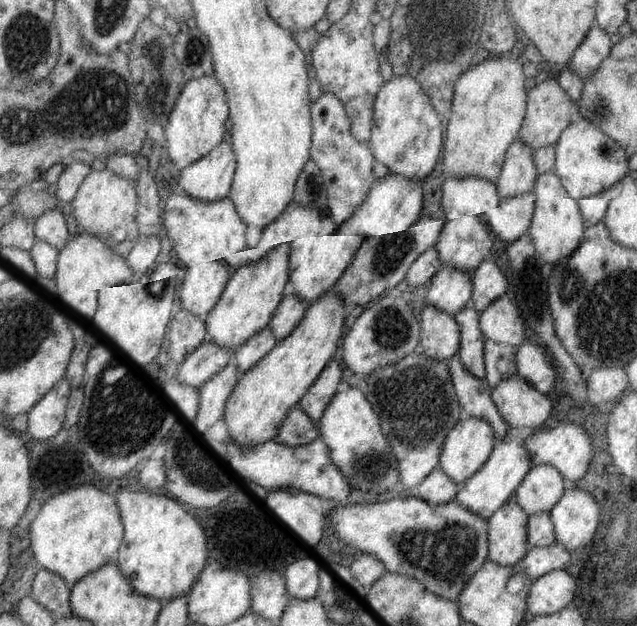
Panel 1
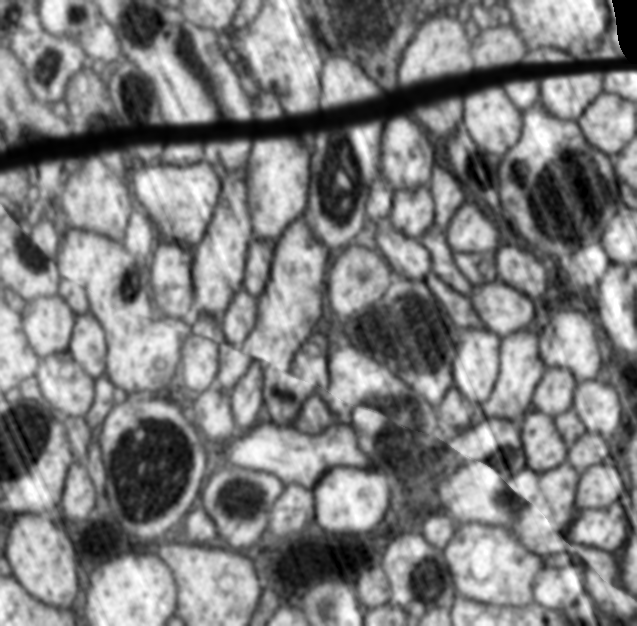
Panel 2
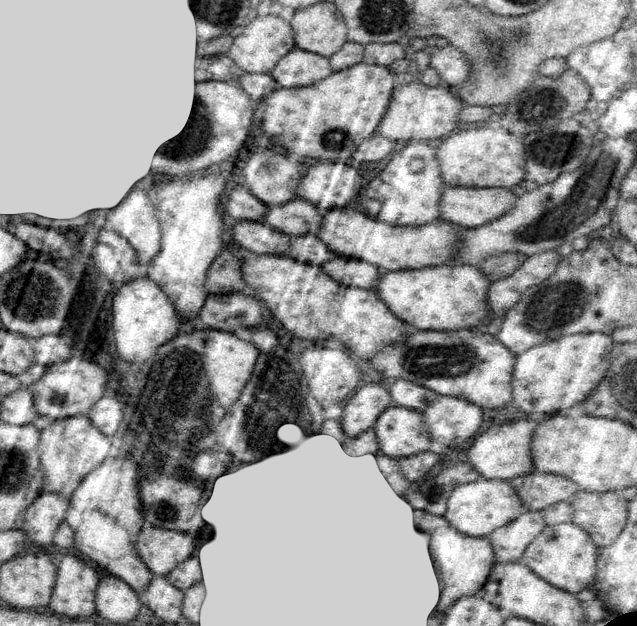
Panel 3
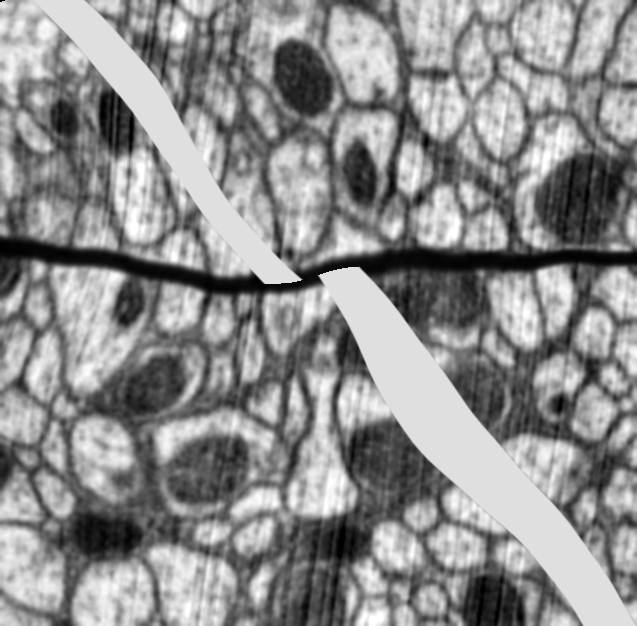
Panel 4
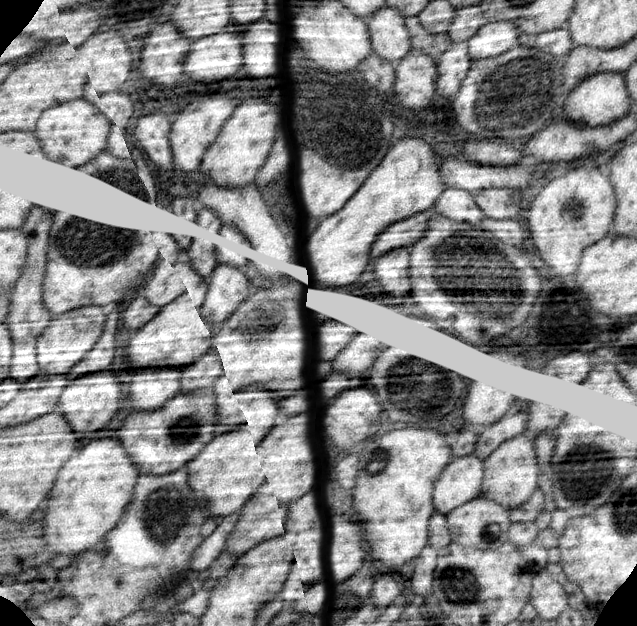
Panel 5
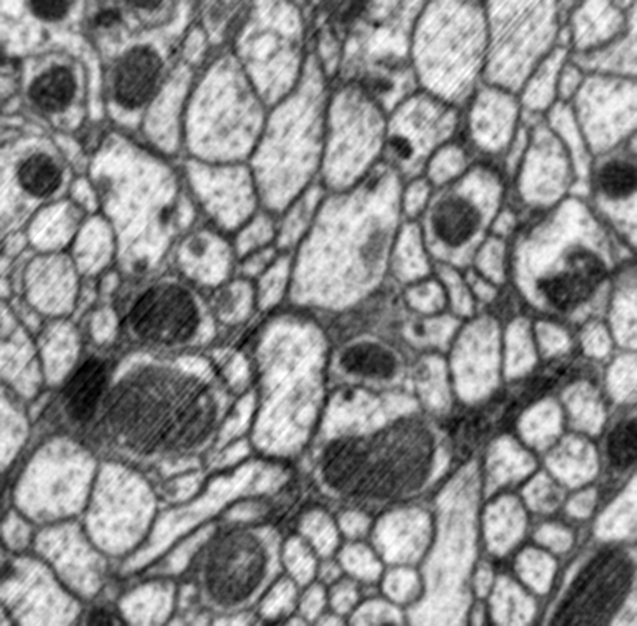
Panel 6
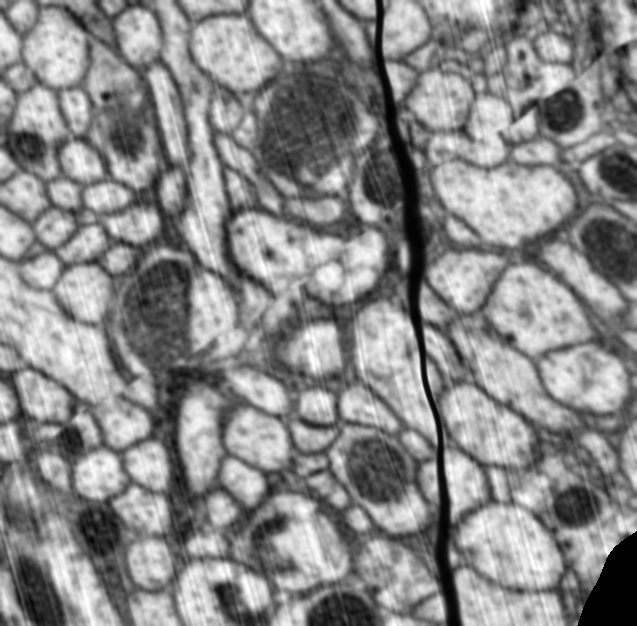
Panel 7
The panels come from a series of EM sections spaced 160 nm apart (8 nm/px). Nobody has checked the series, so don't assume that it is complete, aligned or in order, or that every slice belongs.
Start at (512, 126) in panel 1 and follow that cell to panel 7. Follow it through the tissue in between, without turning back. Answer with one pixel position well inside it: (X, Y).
(514, 623)

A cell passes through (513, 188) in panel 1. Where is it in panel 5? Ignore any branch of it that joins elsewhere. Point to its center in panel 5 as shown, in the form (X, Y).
(37, 396)

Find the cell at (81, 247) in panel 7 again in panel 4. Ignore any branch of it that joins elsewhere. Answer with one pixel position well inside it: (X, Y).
(455, 548)

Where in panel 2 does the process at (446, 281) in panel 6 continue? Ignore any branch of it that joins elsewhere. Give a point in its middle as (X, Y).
(442, 260)

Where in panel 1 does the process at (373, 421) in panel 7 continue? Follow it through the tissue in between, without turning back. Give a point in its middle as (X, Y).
(439, 340)

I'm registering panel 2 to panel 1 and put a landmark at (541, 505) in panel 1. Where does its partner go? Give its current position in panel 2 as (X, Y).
(560, 415)

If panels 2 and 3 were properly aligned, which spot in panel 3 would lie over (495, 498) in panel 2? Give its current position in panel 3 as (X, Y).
(126, 470)

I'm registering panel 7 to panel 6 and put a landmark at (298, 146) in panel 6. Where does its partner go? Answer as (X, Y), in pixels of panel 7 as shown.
(480, 361)

